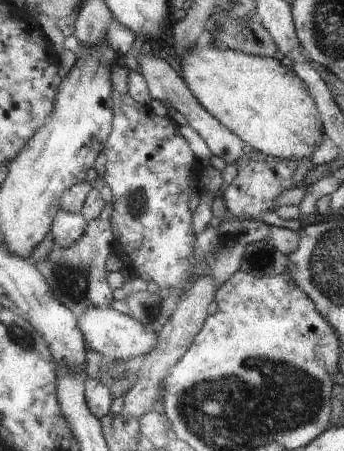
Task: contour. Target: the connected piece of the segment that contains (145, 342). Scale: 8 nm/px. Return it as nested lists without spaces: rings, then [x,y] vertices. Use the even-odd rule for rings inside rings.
[[[108,307],[107,309],[90,309],[79,316],[81,329],[84,331],[87,342],[92,348],[105,356],[106,361],[129,361],[150,354],[159,343],[159,332],[150,330],[140,320],[128,314]]]

